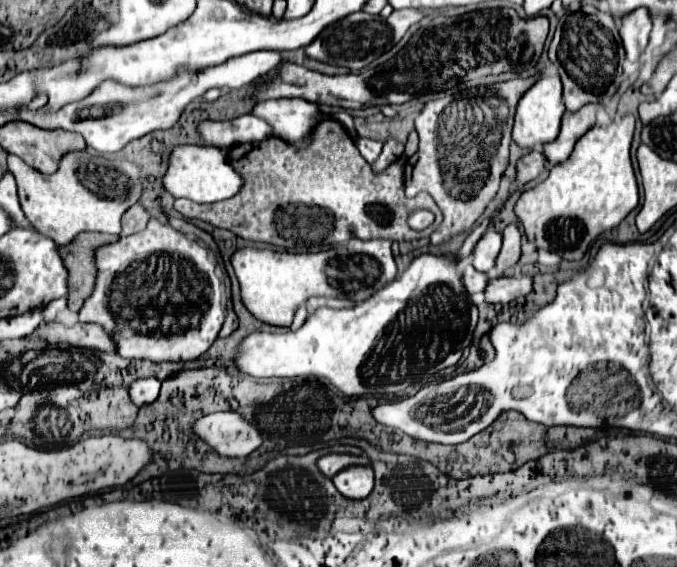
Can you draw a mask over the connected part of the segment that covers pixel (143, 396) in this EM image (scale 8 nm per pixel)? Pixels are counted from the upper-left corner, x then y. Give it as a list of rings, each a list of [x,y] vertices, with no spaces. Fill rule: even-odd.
[[[141,378],[129,386],[129,396],[137,406],[145,406],[157,400],[161,382],[157,378]]]

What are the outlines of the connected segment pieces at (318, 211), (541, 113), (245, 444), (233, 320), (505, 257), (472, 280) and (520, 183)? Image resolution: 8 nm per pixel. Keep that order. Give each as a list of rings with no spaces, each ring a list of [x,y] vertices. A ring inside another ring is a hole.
[[[321,120],[321,124],[315,128],[315,142],[307,150],[295,150],[291,144],[287,144],[281,138],[267,138],[261,144],[245,144],[235,146],[229,152],[231,166],[245,178],[243,190],[225,202],[217,204],[195,204],[185,198],[175,200],[175,210],[181,212],[185,218],[197,218],[203,222],[209,222],[217,228],[231,230],[233,234],[253,240],[253,242],[267,242],[279,248],[285,248],[289,252],[305,252],[311,246],[333,246],[343,244],[351,238],[359,240],[371,240],[371,238],[385,238],[395,242],[411,242],[429,236],[439,224],[441,224],[441,210],[437,208],[435,200],[421,192],[415,198],[407,198],[403,192],[403,166],[399,162],[393,162],[383,170],[383,174],[377,174],[371,170],[371,166],[363,160],[355,144],[351,142],[345,128],[333,120]],[[415,208],[427,208],[435,214],[435,222],[421,232],[415,232],[407,226],[407,214]]]
[[[541,76],[519,100],[517,114],[515,114],[515,126],[513,126],[513,140],[521,148],[539,148],[547,142],[553,142],[559,134],[561,116],[565,112],[563,100],[561,100],[561,80],[559,76]]]
[[[235,411],[215,412],[215,414],[207,414],[203,418],[199,418],[195,422],[195,432],[221,456],[235,456],[235,458],[243,458],[249,456],[251,452],[255,452],[262,444],[262,435],[253,422],[249,422]]]
[[[229,308],[227,318],[225,318],[225,324],[223,324],[221,332],[219,332],[219,338],[227,338],[227,336],[233,334],[235,330],[237,330],[237,314],[233,312],[233,308]]]
[[[509,224],[503,230],[503,248],[497,256],[497,270],[503,272],[511,266],[515,266],[521,258],[521,232],[517,224]]]
[[[471,264],[465,268],[463,272],[463,284],[467,288],[469,294],[475,294],[475,292],[483,292],[487,288],[487,282],[489,282],[489,276],[475,270]]]
[[[529,152],[527,156],[523,156],[519,162],[517,162],[517,174],[515,174],[515,180],[511,184],[511,190],[509,194],[513,194],[515,190],[521,190],[527,182],[535,180],[547,166],[547,160],[541,152]]]

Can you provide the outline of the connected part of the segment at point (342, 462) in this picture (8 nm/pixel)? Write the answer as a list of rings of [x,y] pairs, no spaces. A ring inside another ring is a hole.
[[[327,454],[317,460],[319,470],[333,478],[339,470],[345,470],[347,466],[371,466],[371,460],[367,456],[353,456],[353,454]]]

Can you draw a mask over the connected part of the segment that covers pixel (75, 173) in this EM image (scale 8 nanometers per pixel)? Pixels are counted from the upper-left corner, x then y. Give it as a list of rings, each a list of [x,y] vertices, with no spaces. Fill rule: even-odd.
[[[71,152],[63,156],[59,170],[51,176],[39,174],[21,158],[9,154],[9,172],[17,180],[19,204],[29,224],[55,238],[59,246],[67,246],[81,232],[121,234],[123,214],[141,200],[143,174],[137,164],[93,156],[89,152]]]

